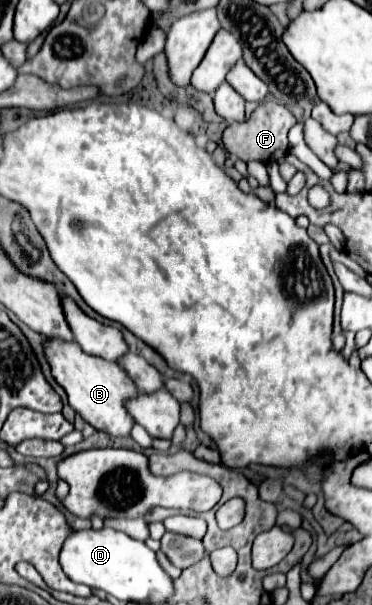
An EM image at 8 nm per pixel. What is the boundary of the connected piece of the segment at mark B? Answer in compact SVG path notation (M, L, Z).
M45 339L45 353L53 371L53 377L57 383L65 389L69 397L69 405L97 431L103 431L113 437L129 437L131 429L135 425L135 419L131 419L131 413L127 411L125 403L127 399L135 399L139 395L137 387L133 385L133 379L119 367L117 363L91 357L83 353L83 349L71 341L61 339Z

